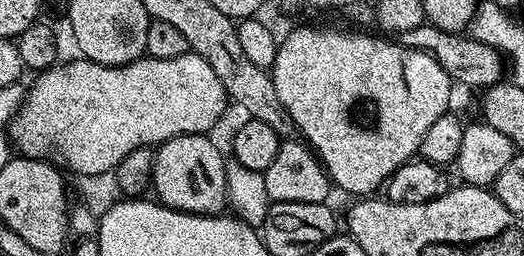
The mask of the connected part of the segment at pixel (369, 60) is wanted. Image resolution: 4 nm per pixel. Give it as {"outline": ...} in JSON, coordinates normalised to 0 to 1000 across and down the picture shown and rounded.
{"outline":[[[567,105],[546,152],[534,156],[529,219],[517,266],[525,363],[532,363],[532,395],[540,395],[540,426],[555,441],[555,473],[563,473],[573,539],[597,578],[597,602],[613,625],[634,727],[653,730],[662,758],[674,762],[672,770],[710,766],[718,750],[712,742],[718,730],[721,742],[733,719],[735,699],[746,691],[754,660],[761,660],[761,645],[769,645],[802,594],[807,520],[815,520],[815,504],[823,504],[823,484],[838,473],[838,457],[845,457],[859,430],[857,383],[868,352],[857,289],[845,270],[845,254],[838,254],[838,238],[830,238],[830,223],[800,191],[773,184],[765,164],[752,160],[748,148],[727,148],[731,152],[710,152],[704,137],[672,137],[666,121],[634,121],[628,105]]]}

